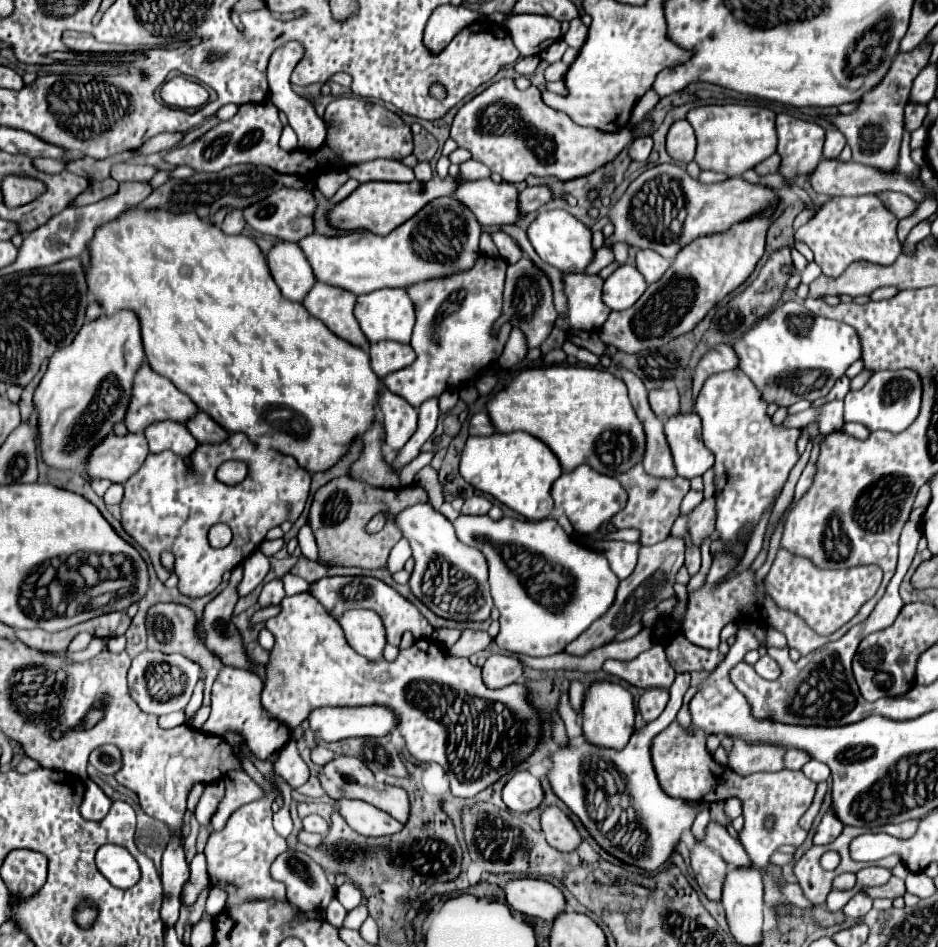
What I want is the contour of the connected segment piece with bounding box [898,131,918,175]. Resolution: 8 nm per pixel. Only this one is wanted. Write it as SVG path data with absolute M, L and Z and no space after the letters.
M906 131L902 137L902 147L900 147L900 159L898 159L898 169L906 175L916 175L918 167L910 159L910 133Z

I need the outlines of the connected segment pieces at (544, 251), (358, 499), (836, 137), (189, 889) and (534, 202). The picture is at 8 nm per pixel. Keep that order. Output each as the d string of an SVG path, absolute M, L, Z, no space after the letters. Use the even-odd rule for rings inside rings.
M552 209L552 211L538 213L538 217L528 225L526 233L540 259L556 269L562 269L564 273L580 273L594 257L590 229L568 211Z
M430 465L420 469L414 481L418 481L418 485L414 483L414 485L400 487L400 489L378 489L378 487L366 485L364 481L356 481L352 477L338 477L338 479L332 479L328 485L320 487L314 495L314 501L310 507L310 517L308 517L308 523L316 535L320 559L322 561L336 561L344 567L364 567L364 569L386 567L386 559L390 555L390 549L400 541L402 531L390 519L388 529L382 529L376 535L368 535L364 531L366 523L374 515L388 511L388 503L422 503L422 501L428 503L430 501L430 505L436 511L444 503L438 473ZM420 485L424 485L424 487L420 487ZM428 495L430 495L430 499L428 499Z
M836 127L826 131L826 141L824 141L824 159L838 159L842 147L846 145L846 139L842 133L838 133Z
M194 855L192 863L190 863L190 879L182 889L180 901L184 907L192 907L198 899L198 895L210 887L210 879L208 879L208 867L206 867L206 857L204 855Z
M526 187L518 195L518 211L522 215L528 215L528 213L536 211L540 205L544 205L550 199L552 199L552 193L546 187Z

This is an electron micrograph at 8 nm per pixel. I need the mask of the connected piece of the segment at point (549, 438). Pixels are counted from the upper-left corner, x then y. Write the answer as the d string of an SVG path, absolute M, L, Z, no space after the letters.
M568 363L527 367L486 403L486 411L496 431L500 433L526 431L536 439L540 439L542 443L546 443L550 451L558 457L564 471L570 471L586 463L602 475L616 477L618 473L632 469L634 463L642 461L646 445L644 429L628 401L626 385L622 379L614 377L610 371L600 367Z

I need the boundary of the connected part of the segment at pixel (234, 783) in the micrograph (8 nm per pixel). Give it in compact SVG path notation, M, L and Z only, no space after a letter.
M230 771L226 775L224 783L226 783L226 795L224 795L224 801L218 805L218 811L210 819L212 831L220 831L226 825L228 817L238 807L242 807L254 799L260 799L264 795L262 789L256 785L256 781L250 779L244 771Z

